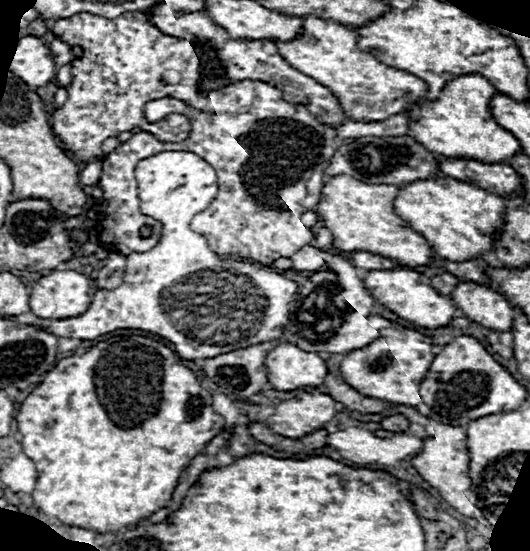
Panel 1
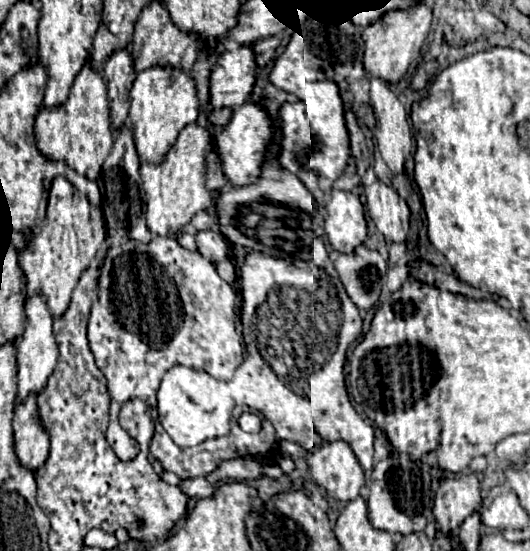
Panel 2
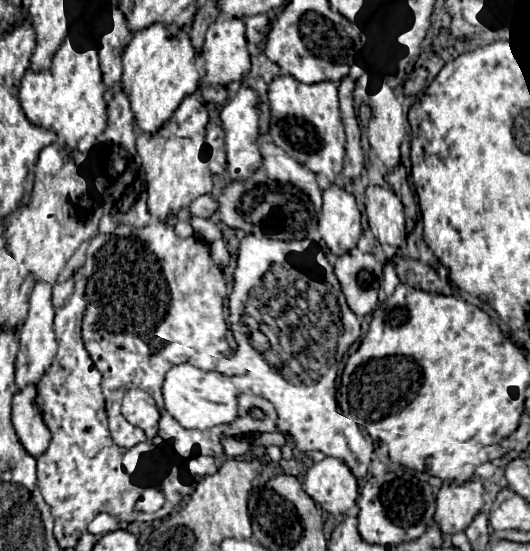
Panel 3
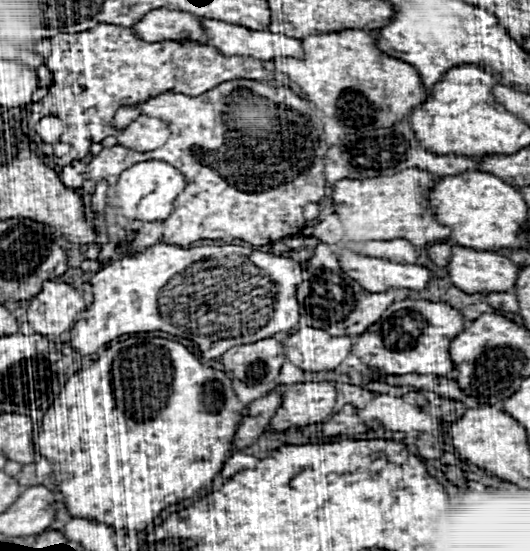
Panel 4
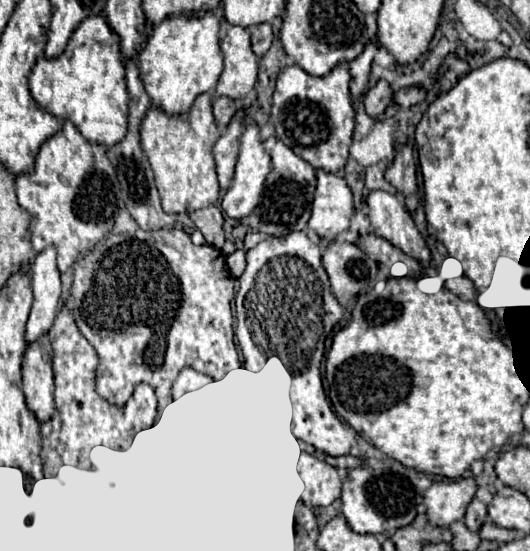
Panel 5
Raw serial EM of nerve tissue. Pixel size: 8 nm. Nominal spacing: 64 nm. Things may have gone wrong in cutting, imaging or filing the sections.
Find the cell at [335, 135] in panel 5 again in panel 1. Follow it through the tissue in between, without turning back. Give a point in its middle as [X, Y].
[395, 372]

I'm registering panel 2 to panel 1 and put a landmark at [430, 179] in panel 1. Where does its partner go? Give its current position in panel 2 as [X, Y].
[130, 150]

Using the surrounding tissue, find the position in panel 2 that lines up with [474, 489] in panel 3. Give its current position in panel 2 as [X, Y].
[469, 481]

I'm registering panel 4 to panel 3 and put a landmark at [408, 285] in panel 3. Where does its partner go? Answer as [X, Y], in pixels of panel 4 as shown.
[239, 417]

